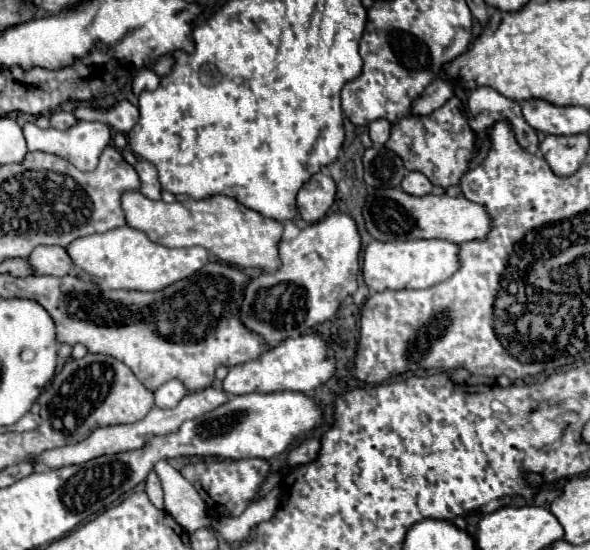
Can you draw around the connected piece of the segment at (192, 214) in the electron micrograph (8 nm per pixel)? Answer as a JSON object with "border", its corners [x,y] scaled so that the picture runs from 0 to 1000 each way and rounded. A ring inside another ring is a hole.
{"border":[[[214,349],[207,356],[207,378],[214,385],[214,404],[224,415],[241,418],[258,440],[268,440],[275,447],[342,447],[349,455],[359,455],[373,473],[410,487],[441,487],[464,495],[475,484],[471,444],[481,422],[481,407],[447,396],[424,378],[414,378],[397,360],[359,356],[353,364],[332,364],[332,371],[325,364],[312,371],[281,371],[275,364],[261,367],[237,349]]]}

